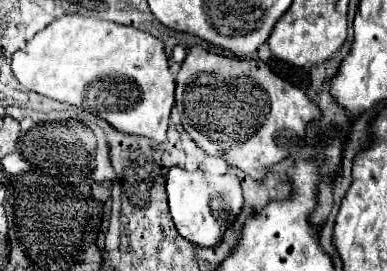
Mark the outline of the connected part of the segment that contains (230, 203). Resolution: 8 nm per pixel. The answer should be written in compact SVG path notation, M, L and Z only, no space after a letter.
M173 166L167 174L167 196L169 196L169 210L173 222L183 238L203 248L213 248L219 244L227 226L235 220L243 206L243 194L239 186L239 178L235 174L215 176L203 170L183 170Z

